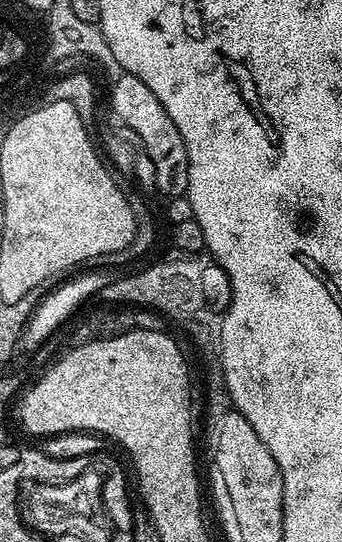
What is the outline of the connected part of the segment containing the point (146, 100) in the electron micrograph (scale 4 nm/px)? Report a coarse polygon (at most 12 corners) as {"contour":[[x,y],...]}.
{"contour":[[121,73],[112,110],[154,164],[156,194],[183,198],[182,132],[158,96]]}

